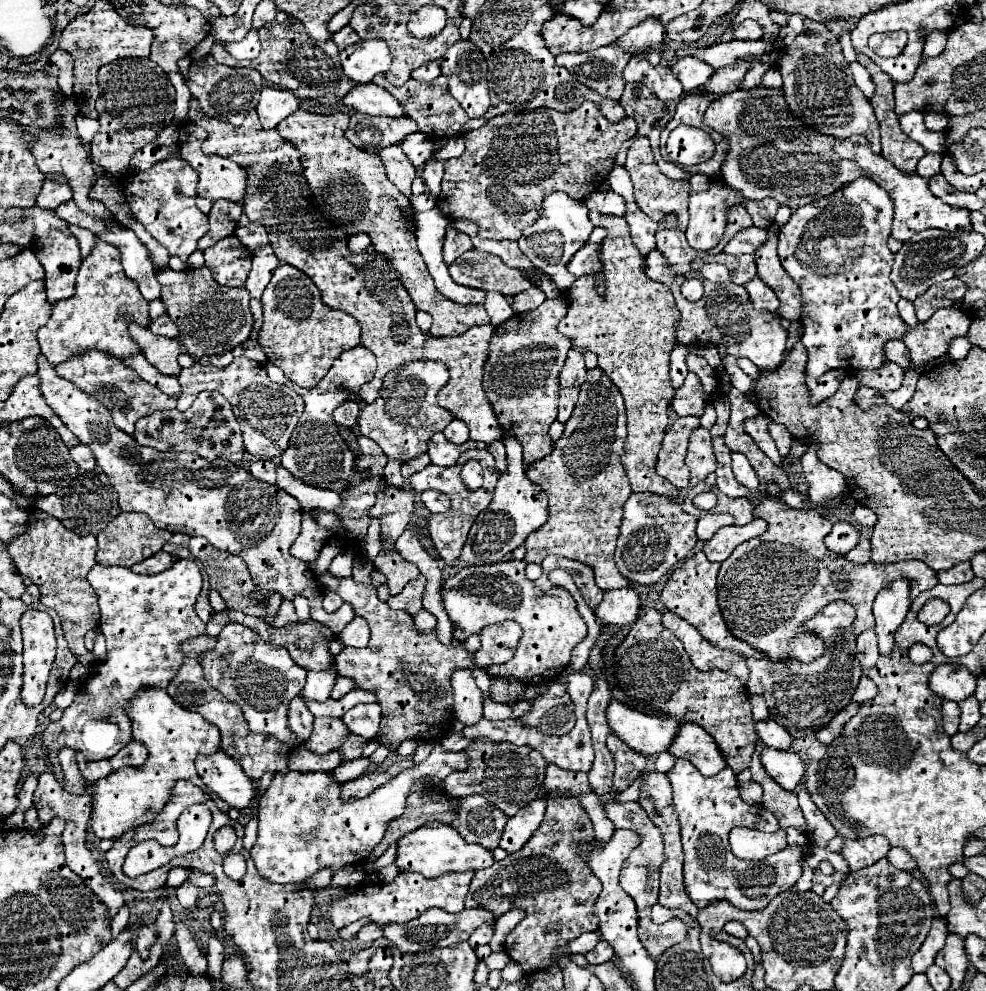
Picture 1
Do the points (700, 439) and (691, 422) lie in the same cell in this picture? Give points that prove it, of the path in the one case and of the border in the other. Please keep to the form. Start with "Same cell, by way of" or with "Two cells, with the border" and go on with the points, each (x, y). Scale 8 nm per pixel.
Two cells, with the border (684, 492), (690, 483), (690, 470), (685, 465), (689, 438), (693, 431), (700, 426)

